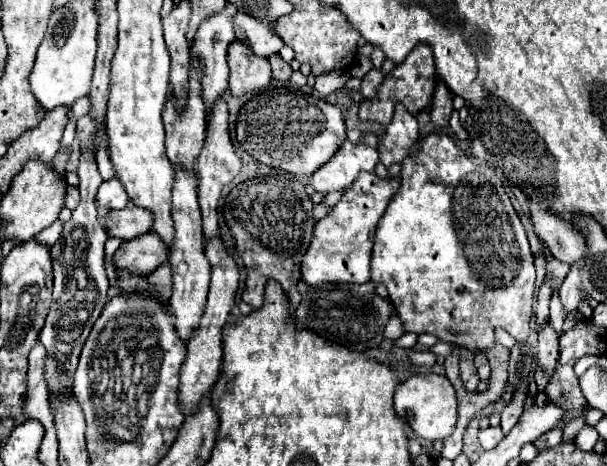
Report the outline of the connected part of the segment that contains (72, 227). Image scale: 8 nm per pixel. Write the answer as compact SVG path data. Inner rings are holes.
M83 116L77 120L77 138L81 144L81 162L77 168L79 174L79 190L81 190L81 202L73 210L73 216L69 222L65 222L61 238L51 246L51 260L53 260L53 274L55 274L55 284L53 284L53 304L49 310L49 316L45 320L45 326L39 334L41 344L47 350L47 364L45 364L45 380L49 384L49 398L55 392L69 392L69 380L67 380L67 370L77 368L81 348L99 318L105 302L107 302L107 288L109 280L105 276L105 266L103 266L103 246L107 240L105 228L97 220L97 210L95 210L95 194L97 188L101 186L101 176L97 172L95 162L91 160L91 150L89 150L89 140L91 134L97 130L97 124L91 120L91 116ZM79 276L85 276L83 284L85 288L79 288L77 284L81 282Z

